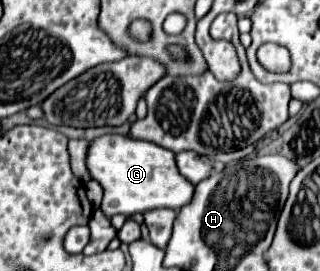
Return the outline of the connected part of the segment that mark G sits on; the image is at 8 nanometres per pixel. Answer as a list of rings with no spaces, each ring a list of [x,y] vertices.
[[[107,134],[95,138],[89,144],[87,168],[91,178],[103,186],[101,212],[107,218],[115,214],[129,216],[133,212],[149,212],[155,208],[181,210],[185,204],[189,204],[195,192],[195,186],[177,172],[175,154],[171,150],[129,136]]]

